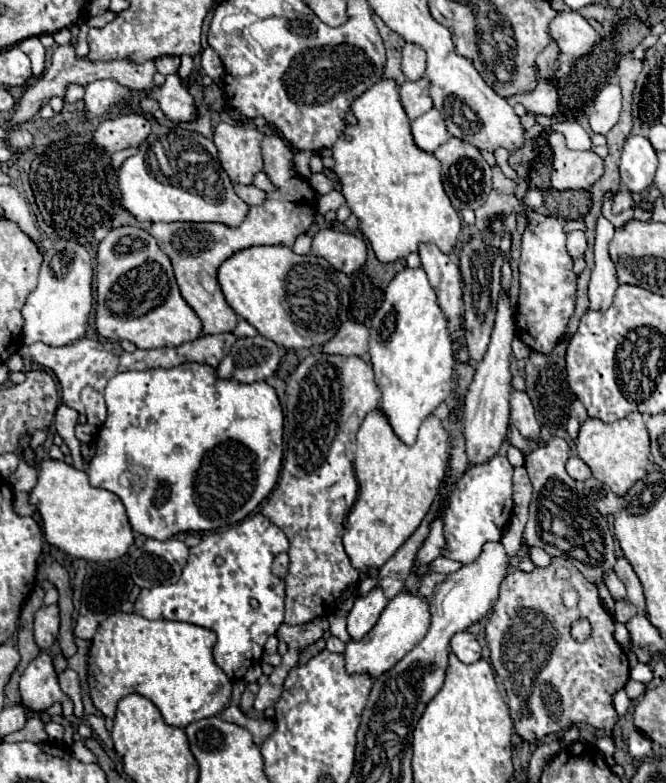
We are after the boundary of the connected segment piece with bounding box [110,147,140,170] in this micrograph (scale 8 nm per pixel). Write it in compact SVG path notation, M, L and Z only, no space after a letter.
M136 147L111 154L110 158L112 160L112 168L114 168L114 170L118 170L121 167L122 163L126 160L126 158L136 155L139 151L140 147Z

